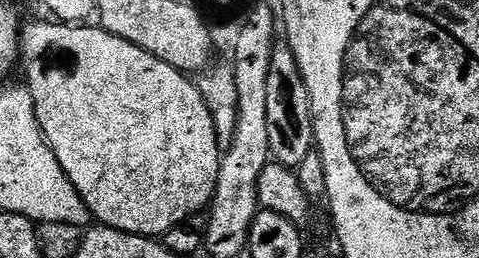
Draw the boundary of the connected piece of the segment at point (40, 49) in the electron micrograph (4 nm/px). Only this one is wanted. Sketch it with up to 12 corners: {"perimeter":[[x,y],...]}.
{"perimeter":[[100,25],[21,28],[36,121],[99,224],[214,201],[197,82]]}

